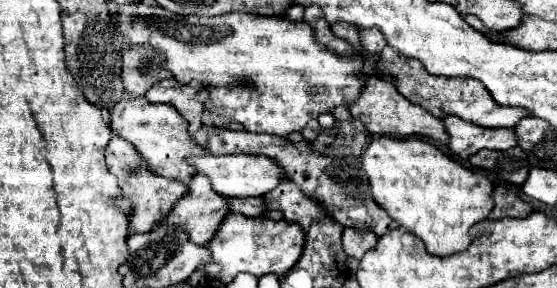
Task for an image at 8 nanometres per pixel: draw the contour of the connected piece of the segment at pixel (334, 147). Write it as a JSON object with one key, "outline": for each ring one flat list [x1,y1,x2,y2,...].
{"outline":[[350,117,348,121,336,121,332,129,322,129,320,137,310,141,310,145,326,157,360,157,366,139,366,125,356,117]]}

